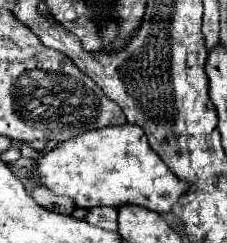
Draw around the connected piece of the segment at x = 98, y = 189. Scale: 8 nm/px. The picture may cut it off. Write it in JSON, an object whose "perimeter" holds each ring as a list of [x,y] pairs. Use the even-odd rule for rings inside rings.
{"perimeter":[[[129,123],[85,131],[79,137],[71,137],[59,143],[55,149],[41,153],[35,159],[35,165],[37,169],[27,173],[35,185],[43,185],[55,195],[71,197],[75,207],[81,209],[93,209],[99,205],[119,207],[133,203],[165,215],[171,211],[179,195],[183,195],[183,183],[179,183],[179,179],[167,171],[159,155],[147,147],[141,127]]]}

